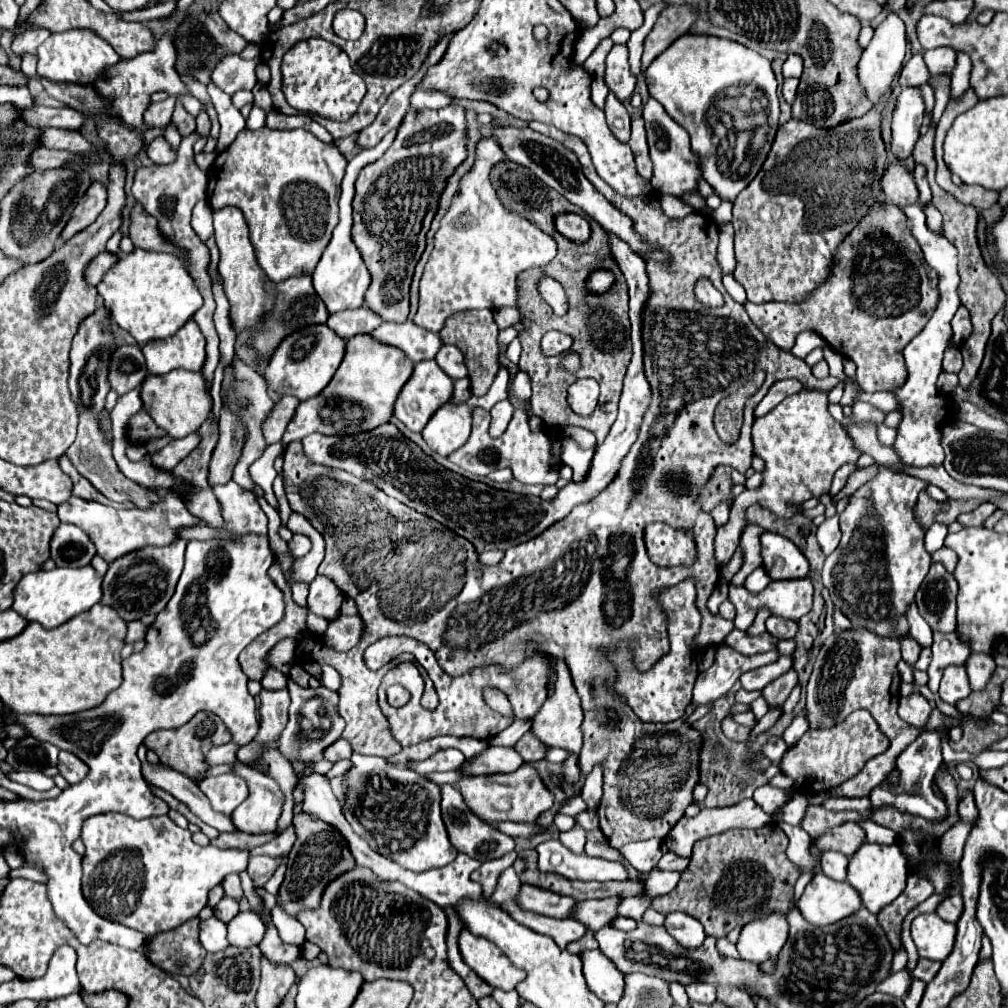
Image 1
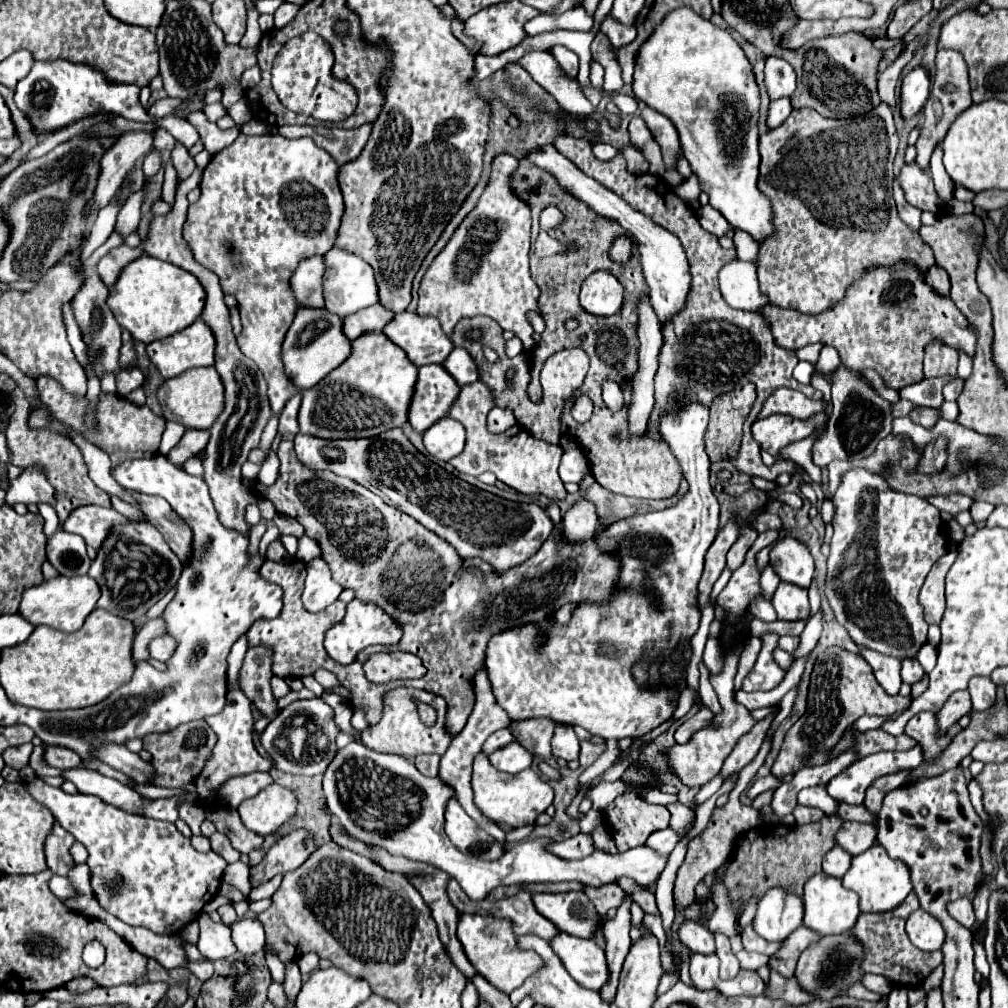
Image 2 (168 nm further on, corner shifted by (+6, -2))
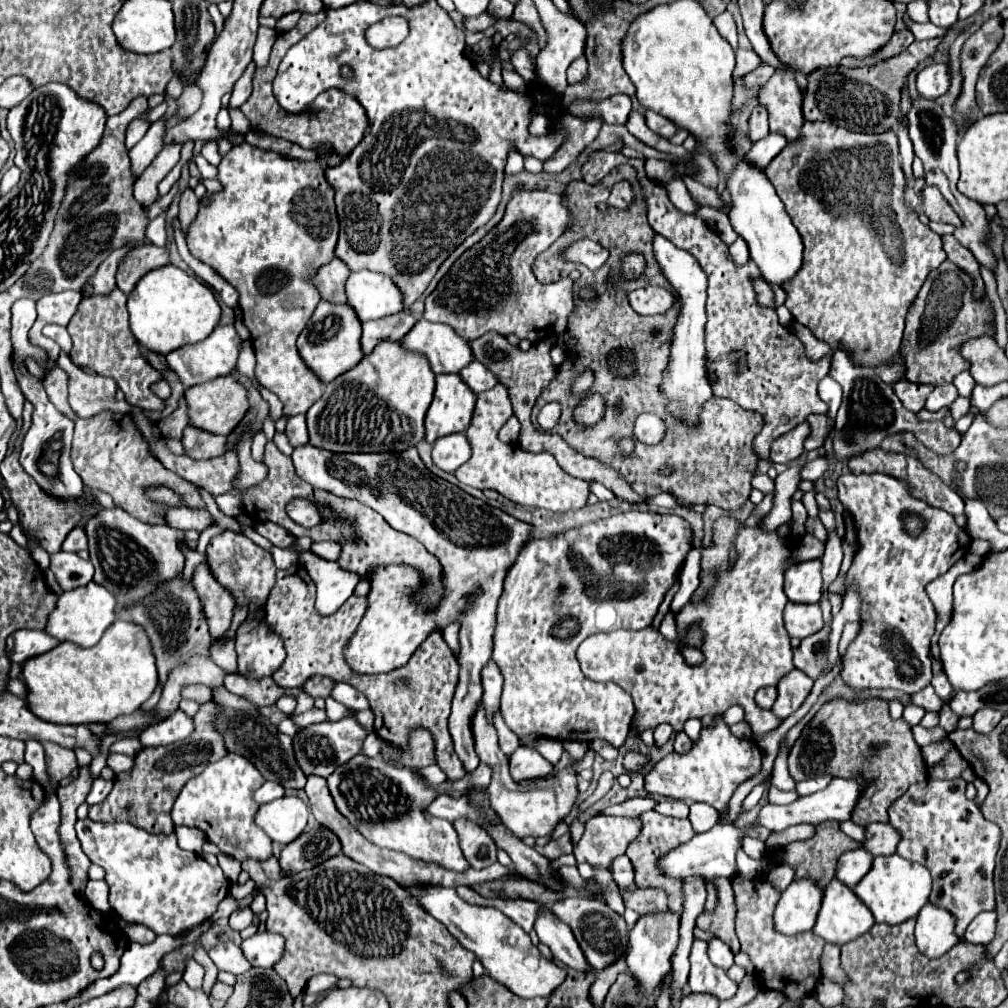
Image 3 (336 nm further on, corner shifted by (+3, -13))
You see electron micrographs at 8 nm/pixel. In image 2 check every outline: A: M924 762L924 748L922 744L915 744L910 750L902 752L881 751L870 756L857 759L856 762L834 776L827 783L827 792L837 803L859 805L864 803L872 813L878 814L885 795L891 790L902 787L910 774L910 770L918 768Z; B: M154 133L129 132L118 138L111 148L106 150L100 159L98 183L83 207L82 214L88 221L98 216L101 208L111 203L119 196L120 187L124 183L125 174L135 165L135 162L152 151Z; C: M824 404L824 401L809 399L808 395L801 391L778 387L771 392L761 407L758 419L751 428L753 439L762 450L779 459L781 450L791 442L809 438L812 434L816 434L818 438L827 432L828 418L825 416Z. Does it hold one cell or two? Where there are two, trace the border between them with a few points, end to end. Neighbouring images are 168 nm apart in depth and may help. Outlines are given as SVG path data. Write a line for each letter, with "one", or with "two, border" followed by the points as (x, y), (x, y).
A: two, border (909, 772), (902, 770), (878, 777), (865, 790), (864, 802)
B: one
C: two, border (823, 411), (817, 411), (805, 418), (777, 412), (758, 419)

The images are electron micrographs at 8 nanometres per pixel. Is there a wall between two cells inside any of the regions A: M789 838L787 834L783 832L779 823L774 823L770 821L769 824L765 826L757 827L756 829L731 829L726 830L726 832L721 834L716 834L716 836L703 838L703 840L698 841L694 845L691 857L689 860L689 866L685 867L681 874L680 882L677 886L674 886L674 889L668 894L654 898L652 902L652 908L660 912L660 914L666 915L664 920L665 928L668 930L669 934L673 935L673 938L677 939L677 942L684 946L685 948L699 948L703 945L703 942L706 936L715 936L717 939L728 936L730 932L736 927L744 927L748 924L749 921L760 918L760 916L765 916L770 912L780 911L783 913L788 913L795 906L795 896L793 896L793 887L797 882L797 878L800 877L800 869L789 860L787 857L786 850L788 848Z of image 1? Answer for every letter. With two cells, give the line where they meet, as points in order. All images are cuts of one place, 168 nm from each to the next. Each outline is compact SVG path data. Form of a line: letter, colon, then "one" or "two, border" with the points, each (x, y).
A: two, border (666, 915), (672, 912), (688, 913), (702, 925), (706, 935)

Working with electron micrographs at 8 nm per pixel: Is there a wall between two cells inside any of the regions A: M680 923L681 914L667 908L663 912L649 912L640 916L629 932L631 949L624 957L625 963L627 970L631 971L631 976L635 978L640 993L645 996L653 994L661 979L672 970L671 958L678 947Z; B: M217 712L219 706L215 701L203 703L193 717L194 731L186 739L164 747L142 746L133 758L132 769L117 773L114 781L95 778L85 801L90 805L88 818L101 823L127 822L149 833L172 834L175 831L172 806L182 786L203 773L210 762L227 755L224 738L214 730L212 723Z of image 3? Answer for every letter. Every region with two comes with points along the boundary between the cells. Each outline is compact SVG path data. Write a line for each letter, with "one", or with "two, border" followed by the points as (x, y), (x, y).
A: one
B: two, border (113, 781), (112, 788), (105, 799), (90, 806)

